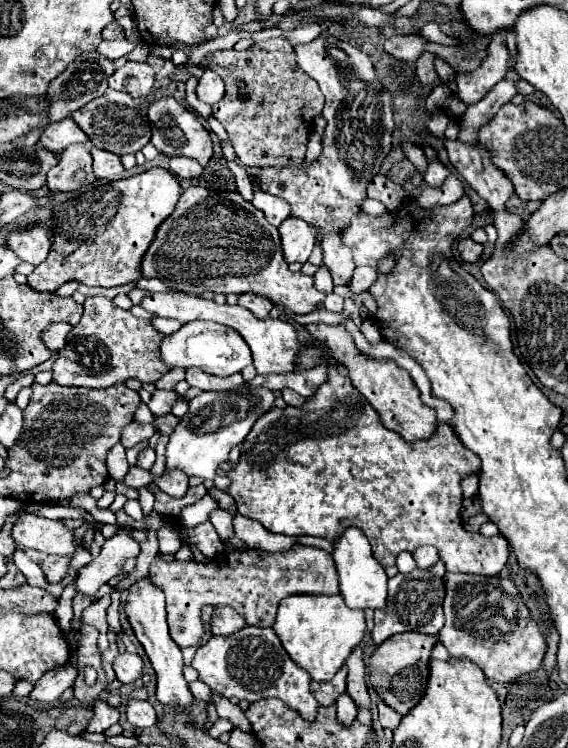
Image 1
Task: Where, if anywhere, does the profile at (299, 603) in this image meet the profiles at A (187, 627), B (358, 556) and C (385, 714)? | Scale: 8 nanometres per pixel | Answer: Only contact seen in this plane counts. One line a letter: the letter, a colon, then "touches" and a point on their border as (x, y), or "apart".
A: touches (297, 594)
B: touches (346, 604)
C: apart

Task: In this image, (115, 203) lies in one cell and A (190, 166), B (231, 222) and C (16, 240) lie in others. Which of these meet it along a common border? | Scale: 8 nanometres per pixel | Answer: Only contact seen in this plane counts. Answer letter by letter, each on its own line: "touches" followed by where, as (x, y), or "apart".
A: touches (176, 176)
B: touches (155, 230)
C: touches (48, 253)

